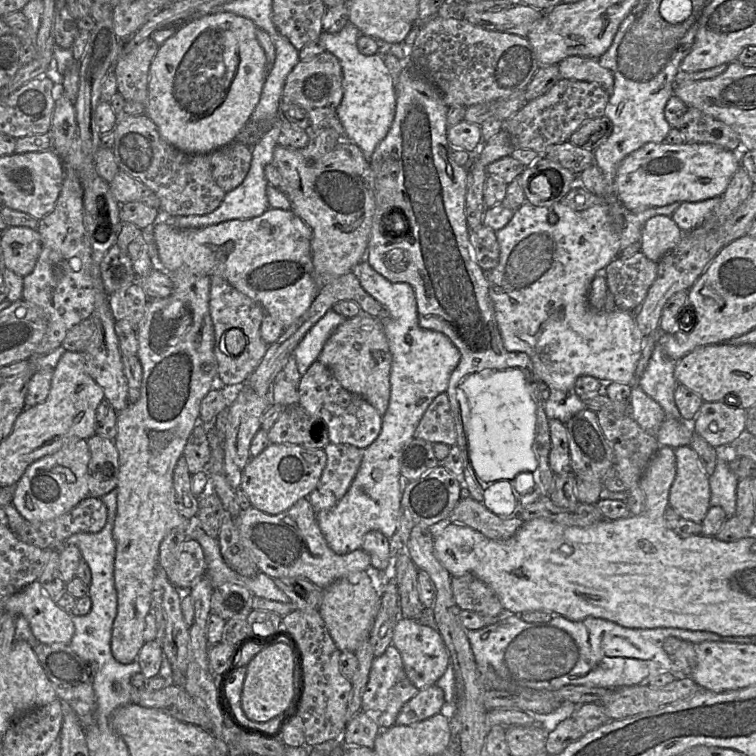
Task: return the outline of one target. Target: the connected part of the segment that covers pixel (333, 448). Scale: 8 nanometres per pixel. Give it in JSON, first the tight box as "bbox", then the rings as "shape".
{"bbox":[307,442,363,520],"shape":[[[330,442],[323,450],[327,456],[326,465],[317,486],[307,497],[316,513],[316,520],[318,512],[333,508],[347,493],[363,458],[363,450],[349,444],[333,444]]]}

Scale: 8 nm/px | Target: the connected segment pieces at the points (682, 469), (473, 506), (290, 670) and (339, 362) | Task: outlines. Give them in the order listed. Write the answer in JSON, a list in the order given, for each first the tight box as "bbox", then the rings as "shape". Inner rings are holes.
[{"bbox":[669,446,710,523],"shape":[[[690,446],[674,449],[676,476],[670,489],[669,506],[681,517],[701,523],[710,506],[709,476]]]},{"bbox":[448,496,524,541],"shape":[[[471,496],[460,499],[448,521],[464,524],[493,541],[506,541],[513,537],[524,521],[519,517],[501,518]]]},{"bbox":[241,643,294,729],"shape":[[[276,643],[267,648],[264,648],[256,653],[252,660],[247,665],[247,674],[244,681],[241,706],[245,719],[256,725],[252,727],[262,728],[266,724],[271,724],[270,729],[273,728],[273,722],[278,715],[290,704],[294,693],[294,657],[289,646],[283,643]]]},{"bbox":[318,312,392,416],"shape":[[[360,312],[358,316],[343,321],[324,344],[318,360],[331,370],[334,377],[349,392],[369,402],[383,416],[390,398],[390,370],[392,355],[383,329],[383,321]]]}]

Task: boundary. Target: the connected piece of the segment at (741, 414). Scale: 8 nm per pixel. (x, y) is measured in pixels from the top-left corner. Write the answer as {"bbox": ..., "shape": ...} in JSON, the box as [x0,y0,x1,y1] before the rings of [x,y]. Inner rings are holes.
{"bbox":[691,401,746,447],"shape":[[[724,401],[704,402],[691,423],[696,434],[703,438],[712,447],[725,447],[740,439],[746,428],[746,410],[739,407],[730,407]]]}

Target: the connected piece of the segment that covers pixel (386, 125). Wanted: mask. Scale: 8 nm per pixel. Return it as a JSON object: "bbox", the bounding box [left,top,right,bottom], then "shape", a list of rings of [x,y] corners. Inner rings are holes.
{"bbox":[320,23,396,162],"shape":[[[351,23],[335,34],[322,32],[320,40],[325,51],[333,54],[342,67],[343,97],[336,109],[347,137],[362,151],[366,160],[370,162],[377,145],[387,135],[395,115],[396,91],[389,70],[385,66],[381,55],[363,55],[357,48],[360,31]]]}

